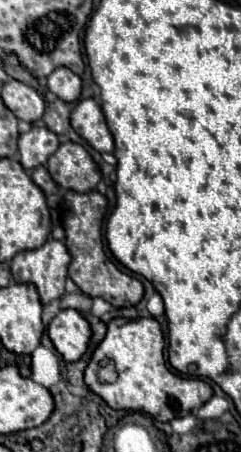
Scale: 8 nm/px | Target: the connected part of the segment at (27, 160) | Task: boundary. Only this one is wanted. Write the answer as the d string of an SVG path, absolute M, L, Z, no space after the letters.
M32 126L30 132L20 134L18 138L18 154L20 154L20 164L24 170L34 170L38 166L44 166L50 158L50 154L60 146L58 136L50 132L48 128L38 128Z

